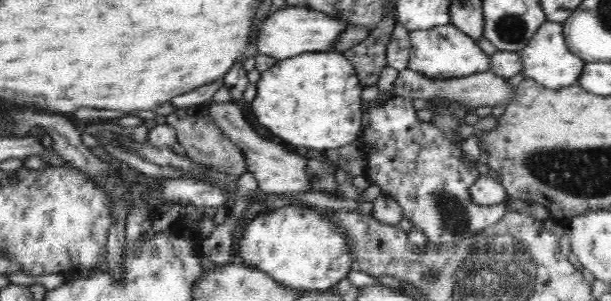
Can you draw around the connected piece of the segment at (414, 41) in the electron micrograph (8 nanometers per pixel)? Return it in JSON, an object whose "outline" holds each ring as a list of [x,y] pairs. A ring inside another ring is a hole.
{"outline":[[[449,23],[429,30],[410,31],[411,52],[408,69],[431,79],[459,79],[490,70],[490,56],[474,38]]]}

